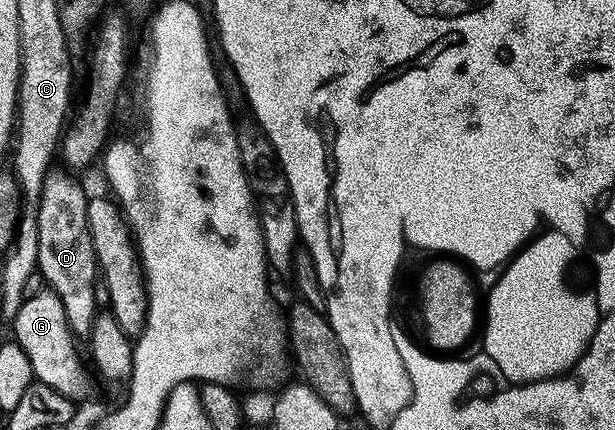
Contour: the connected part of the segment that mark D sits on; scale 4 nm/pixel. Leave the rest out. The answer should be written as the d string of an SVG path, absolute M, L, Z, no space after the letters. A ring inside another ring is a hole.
M63 169L50 170L42 185L42 193L35 209L38 221L38 265L44 282L65 309L66 323L72 335L79 339L88 338L92 323L99 311L98 263L92 239L88 233L88 192L70 172Z

